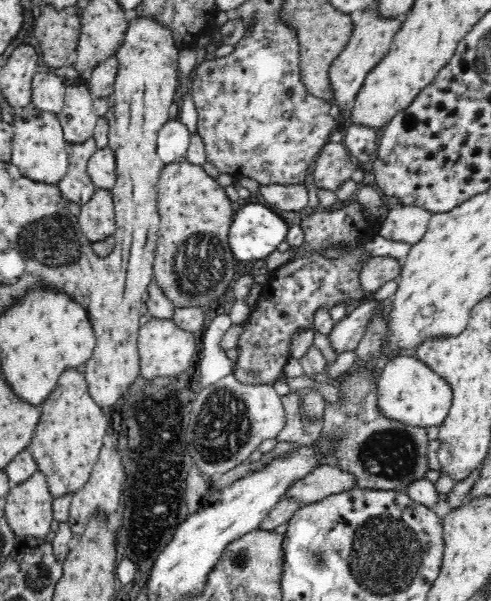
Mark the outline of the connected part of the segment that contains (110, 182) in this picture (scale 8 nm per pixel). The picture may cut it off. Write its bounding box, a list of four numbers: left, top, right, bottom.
[87,146,117,190]

